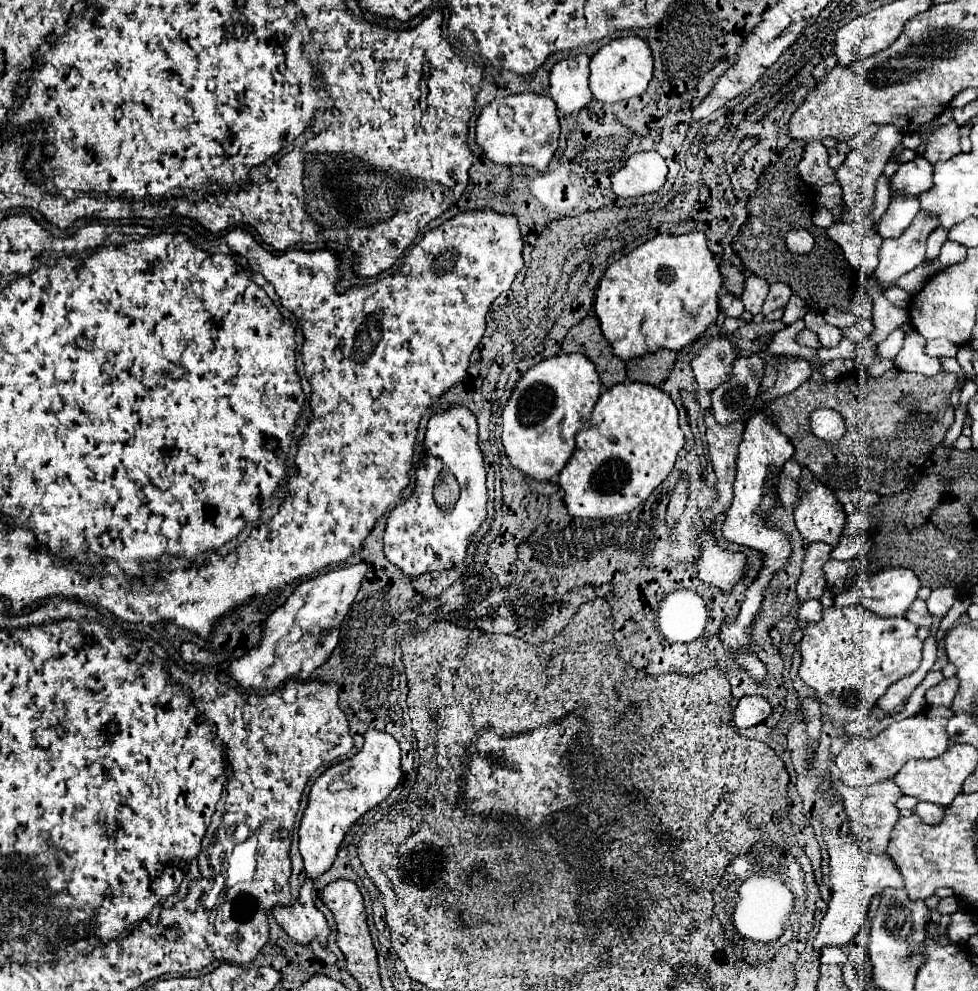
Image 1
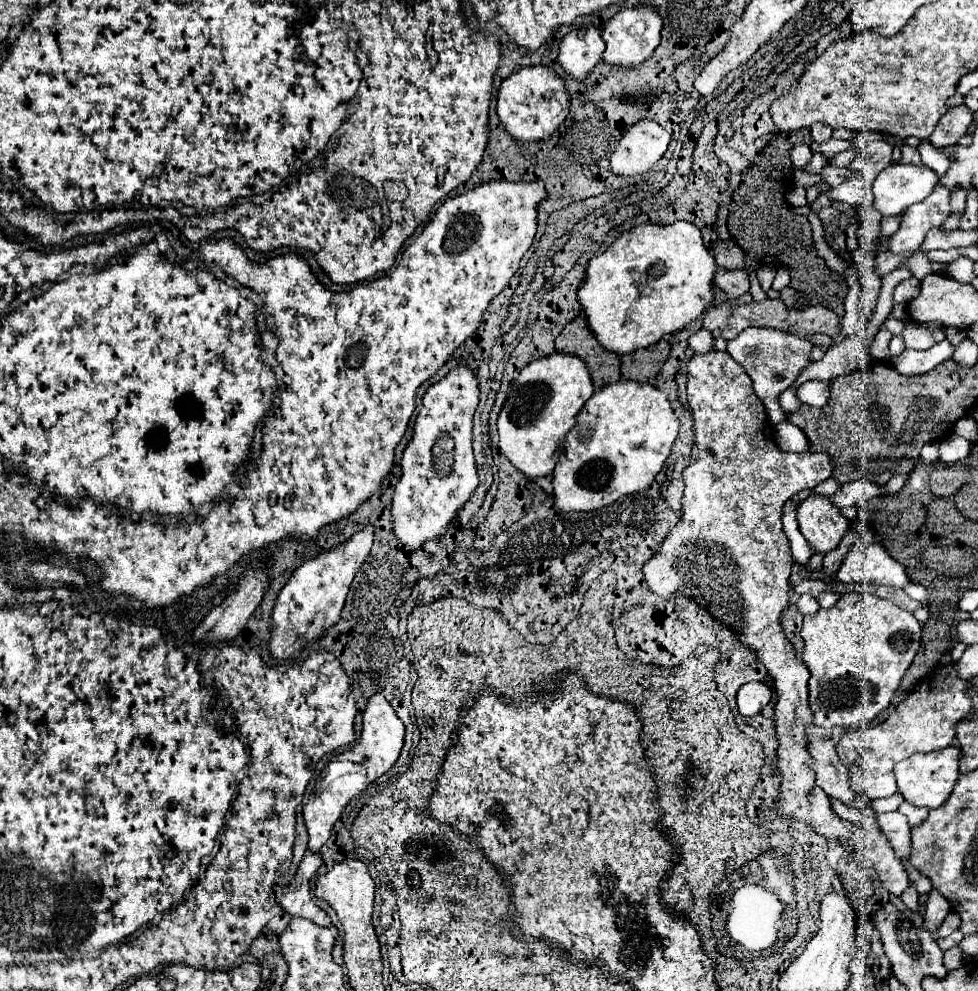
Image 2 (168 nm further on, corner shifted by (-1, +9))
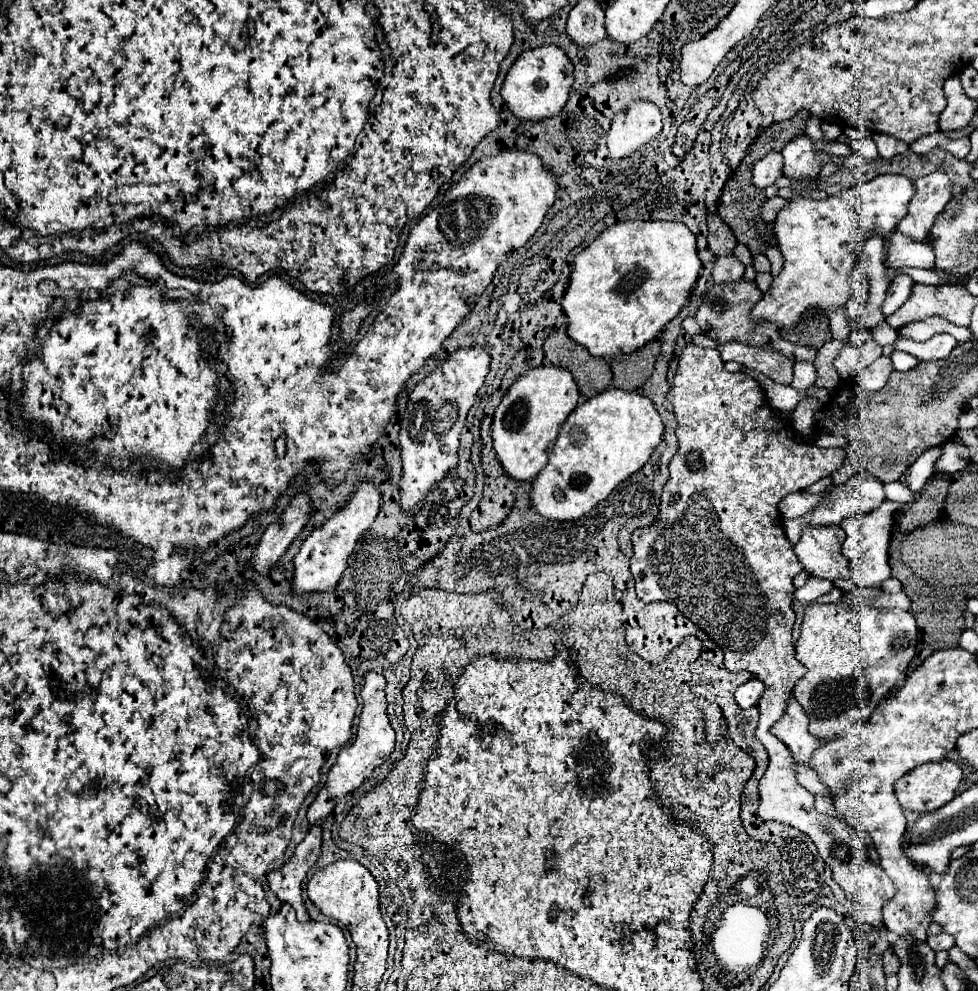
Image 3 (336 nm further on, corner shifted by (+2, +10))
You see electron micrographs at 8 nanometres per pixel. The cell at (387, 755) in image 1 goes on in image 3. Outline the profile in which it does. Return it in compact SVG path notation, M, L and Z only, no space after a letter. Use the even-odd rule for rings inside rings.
M368 672L364 676L364 686L362 686L362 692L360 692L364 708L362 708L362 714L360 714L356 740L348 748L340 750L340 754L336 758L336 764L328 772L326 784L320 788L316 800L310 804L308 814L306 814L310 826L314 826L318 820L324 820L334 810L334 806L340 798L344 798L346 794L356 790L374 772L374 768L384 764L388 760L388 756L392 754L392 750L394 750L394 728L392 728L392 724L388 720L388 714L386 714L384 690L386 690L386 680L384 680L382 674Z

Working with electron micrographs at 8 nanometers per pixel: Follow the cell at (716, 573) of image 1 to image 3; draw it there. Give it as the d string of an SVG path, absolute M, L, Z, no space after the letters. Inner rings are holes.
M688 344L682 350L668 400L674 404L674 412L678 416L676 436L680 446L670 462L670 480L664 486L656 522L632 534L634 556L630 560L630 570L636 582L636 594L642 602L664 600L678 606L684 616L706 630L708 636L724 650L724 666L728 670L748 670L764 682L766 690L758 702L760 724L756 728L756 736L770 754L770 766L760 780L758 816L788 824L810 836L818 854L832 868L834 880L844 888L846 896L854 900L856 886L850 880L848 864L866 860L866 846L844 820L826 816L814 808L814 796L798 782L792 752L788 752L786 744L770 732L770 728L786 714L796 682L806 674L806 668L794 658L792 644L792 578L804 568L784 536L778 502L784 496L806 490L820 478L830 476L844 464L846 452L842 448L824 450L806 444L800 436L796 436L788 420L774 418L774 412L754 378L744 372L728 372L720 352L700 348L696 344Z

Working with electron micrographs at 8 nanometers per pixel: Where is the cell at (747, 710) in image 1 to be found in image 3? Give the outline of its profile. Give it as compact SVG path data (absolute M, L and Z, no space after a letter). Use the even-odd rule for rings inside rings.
M752 678L746 684L738 686L738 690L736 690L736 702L738 702L740 708L752 708L752 706L758 704L758 700L762 698L762 694L764 694L764 684L760 680Z

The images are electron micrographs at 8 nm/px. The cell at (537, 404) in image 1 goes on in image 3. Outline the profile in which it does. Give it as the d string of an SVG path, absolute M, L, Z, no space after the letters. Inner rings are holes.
M550 362L522 374L510 390L502 396L500 406L494 412L492 440L496 456L502 462L504 472L520 482L532 482L538 472L548 464L548 454L558 438L560 426L568 414L578 406L580 388L574 376Z

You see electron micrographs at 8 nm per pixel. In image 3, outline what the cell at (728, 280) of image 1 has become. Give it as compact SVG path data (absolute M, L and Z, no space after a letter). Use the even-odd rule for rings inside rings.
M708 214L708 248L712 254L718 256L728 256L736 248L736 238L732 236L732 230L720 220L718 214Z

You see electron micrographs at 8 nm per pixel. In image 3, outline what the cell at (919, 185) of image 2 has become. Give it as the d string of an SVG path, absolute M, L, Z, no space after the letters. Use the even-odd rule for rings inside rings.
M882 174L846 192L828 196L826 200L792 198L774 222L778 246L784 256L784 268L774 278L772 290L756 304L752 316L756 320L766 318L780 330L790 330L810 306L824 312L844 306L852 296L848 280L852 264L860 256L860 244L872 234L890 234L906 216L908 202L914 194L916 190L910 178L900 174Z

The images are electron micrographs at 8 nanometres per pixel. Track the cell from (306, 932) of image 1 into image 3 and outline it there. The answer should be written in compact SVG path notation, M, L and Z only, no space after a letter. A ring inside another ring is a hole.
M322 822L310 828L306 838L296 846L290 862L286 862L280 870L266 874L270 890L282 902L290 904L296 910L300 922L310 920L306 906L304 906L304 900L302 900L302 880L306 878L310 866L320 856L320 840L322 840Z

